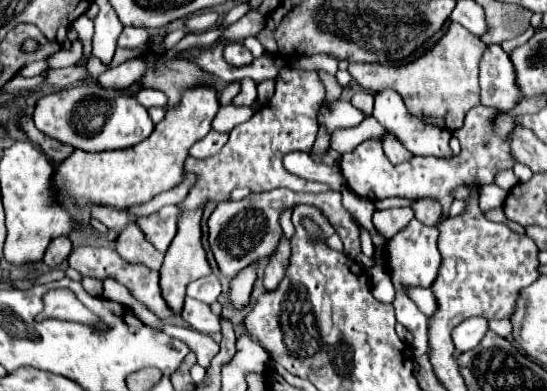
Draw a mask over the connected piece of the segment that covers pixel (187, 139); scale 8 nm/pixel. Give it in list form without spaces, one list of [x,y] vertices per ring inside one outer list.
[[[209,86],[185,90],[181,104],[177,108],[167,108],[165,118],[155,126],[153,134],[137,146],[109,152],[73,150],[73,154],[55,168],[53,190],[57,194],[73,198],[79,208],[87,204],[111,206],[119,210],[141,206],[155,194],[169,190],[181,182],[183,160],[189,156],[189,148],[211,130],[211,122],[217,110],[217,92]]]

